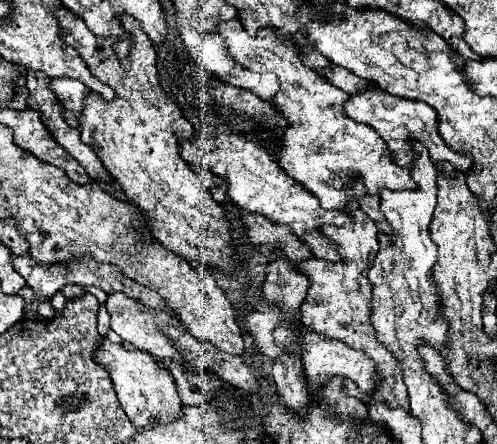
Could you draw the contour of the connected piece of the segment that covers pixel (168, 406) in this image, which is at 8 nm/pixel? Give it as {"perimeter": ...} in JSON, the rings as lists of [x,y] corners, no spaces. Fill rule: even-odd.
{"perimeter":[[[100,336],[100,338],[102,340],[98,342],[98,348],[94,350],[94,362],[102,364],[102,368],[106,368],[106,372],[110,374],[118,402],[136,428],[144,428],[146,424],[150,424],[152,418],[162,420],[162,422],[172,422],[178,416],[182,416],[180,412],[182,404],[176,392],[176,382],[170,372],[154,364],[154,360],[146,356],[144,352],[126,350],[122,344],[110,342],[106,336]]]}

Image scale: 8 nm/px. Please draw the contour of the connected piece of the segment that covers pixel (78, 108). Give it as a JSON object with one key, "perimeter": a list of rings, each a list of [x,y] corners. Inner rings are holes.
{"perimeter":[[[52,78],[50,90],[56,94],[58,102],[64,108],[64,114],[62,114],[64,120],[70,126],[78,128],[78,116],[82,112],[82,100],[86,98],[88,88],[74,78]]]}

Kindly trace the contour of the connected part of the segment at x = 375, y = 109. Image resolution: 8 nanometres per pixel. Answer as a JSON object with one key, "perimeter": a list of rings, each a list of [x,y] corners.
{"perimeter":[[[372,88],[372,90],[366,90],[362,94],[352,96],[344,104],[344,112],[352,120],[358,120],[362,124],[372,126],[386,140],[386,144],[388,144],[394,158],[398,154],[414,154],[416,156],[416,152],[412,150],[412,144],[406,144],[406,142],[414,140],[414,142],[420,142],[420,144],[424,144],[428,148],[428,154],[430,154],[430,160],[432,160],[434,166],[438,166],[442,162],[448,162],[448,164],[452,164],[452,168],[456,172],[462,172],[462,174],[470,172],[470,168],[472,168],[472,156],[470,154],[456,152],[456,150],[446,146],[446,142],[442,140],[442,136],[438,132],[436,112],[424,102],[412,102],[412,100],[406,100],[406,98],[386,94],[380,88]]]}

